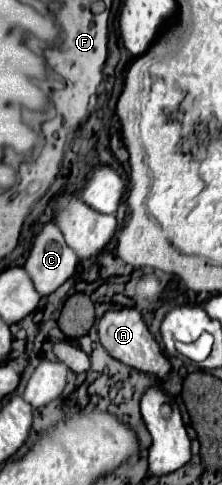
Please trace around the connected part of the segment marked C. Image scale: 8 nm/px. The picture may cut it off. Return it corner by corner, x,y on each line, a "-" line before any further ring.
43,224
25,260
25,270
29,272
37,292
41,296
55,292
75,272
75,266
77,254
65,244
57,224

